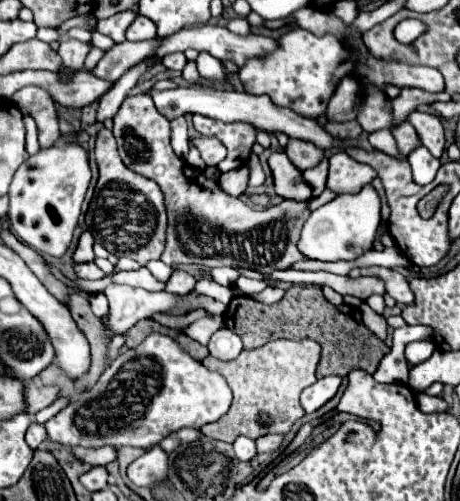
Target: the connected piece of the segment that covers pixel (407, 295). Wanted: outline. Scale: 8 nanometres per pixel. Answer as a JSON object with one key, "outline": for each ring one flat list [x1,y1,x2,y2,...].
{"outline":[[370,266,370,268,354,268,350,272,350,276,352,278,358,278,358,276,382,278,384,284,386,284,386,294,390,294,396,302,400,302,400,304,414,302,414,292,410,290,410,284,408,284,406,276,400,274,398,270,382,268,382,266]]}

